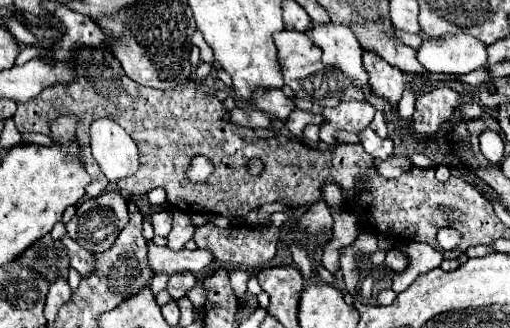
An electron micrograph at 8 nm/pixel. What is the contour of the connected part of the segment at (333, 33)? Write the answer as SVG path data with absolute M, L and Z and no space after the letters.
M337 23L315 25L311 39L323 51L321 59L327 67L339 69L353 83L357 83L357 87L361 87L361 91L365 95L365 103L371 103L377 111L385 113L389 121L399 117L397 107L393 107L387 99L373 95L371 87L369 87L367 71L365 71L363 61L361 61L361 53L363 53L361 45L359 45L359 41L355 39L355 35L351 33L349 27L343 27L343 25L337 25Z

